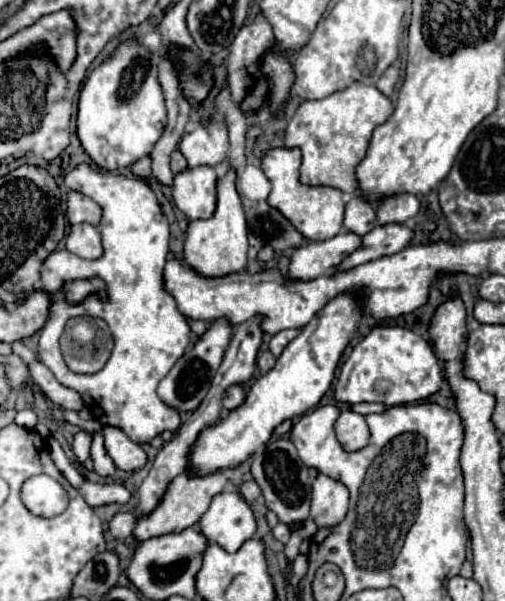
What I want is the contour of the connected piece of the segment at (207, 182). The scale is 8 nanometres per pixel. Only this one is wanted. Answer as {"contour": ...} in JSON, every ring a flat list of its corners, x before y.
{"contour":[[212,166,186,168,174,176,172,198,188,220,210,218,216,206,216,178]]}

